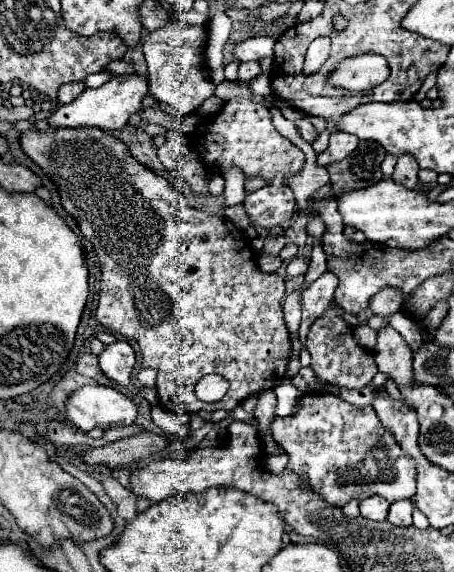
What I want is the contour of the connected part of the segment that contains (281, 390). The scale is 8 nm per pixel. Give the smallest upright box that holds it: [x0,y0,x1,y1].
[275,379,301,417]

